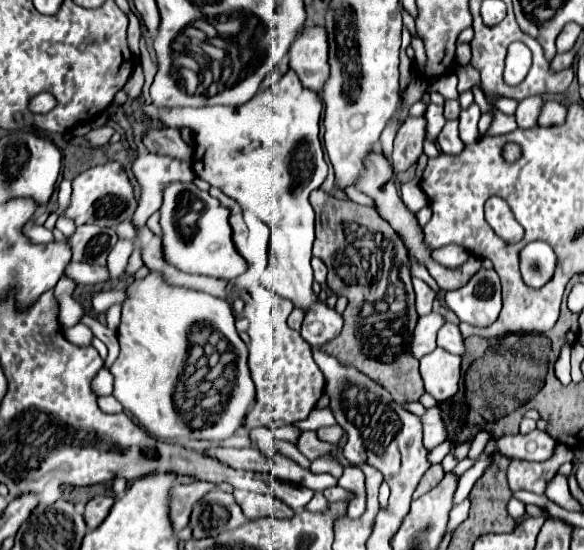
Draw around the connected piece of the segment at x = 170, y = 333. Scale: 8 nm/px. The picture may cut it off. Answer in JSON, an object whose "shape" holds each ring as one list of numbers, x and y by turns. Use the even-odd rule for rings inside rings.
{"shape":[[150,273,146,279,130,283,126,293,128,299,122,305,122,325,118,329,120,355,110,367,114,375,114,397,154,439,222,441,232,437,242,427,242,421,254,403,256,389,248,367,248,349,234,327,230,303,186,287,172,287,160,273],[204,323,228,337,232,346,230,367,208,369,208,373,200,377,200,387,196,385,194,397,180,397,176,395,176,383,184,373,190,355,188,337,194,325],[196,423,214,425,196,429]]}

